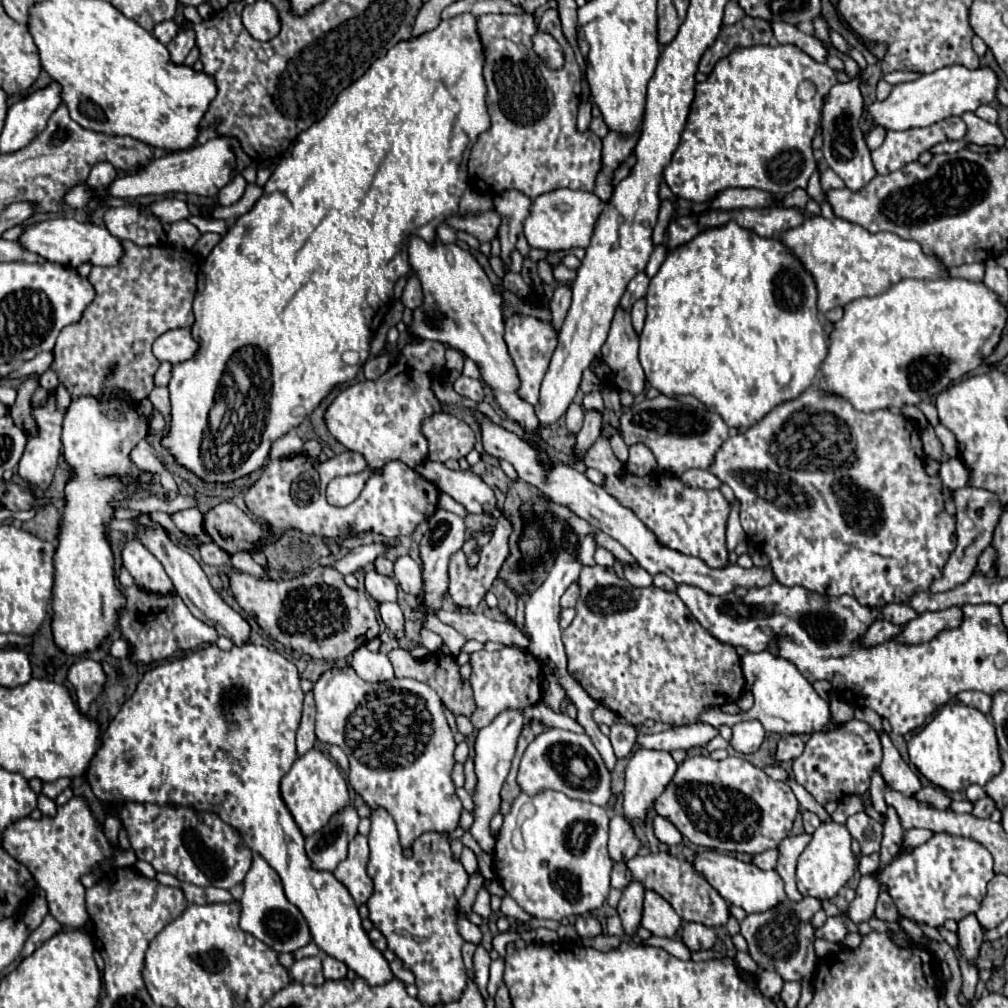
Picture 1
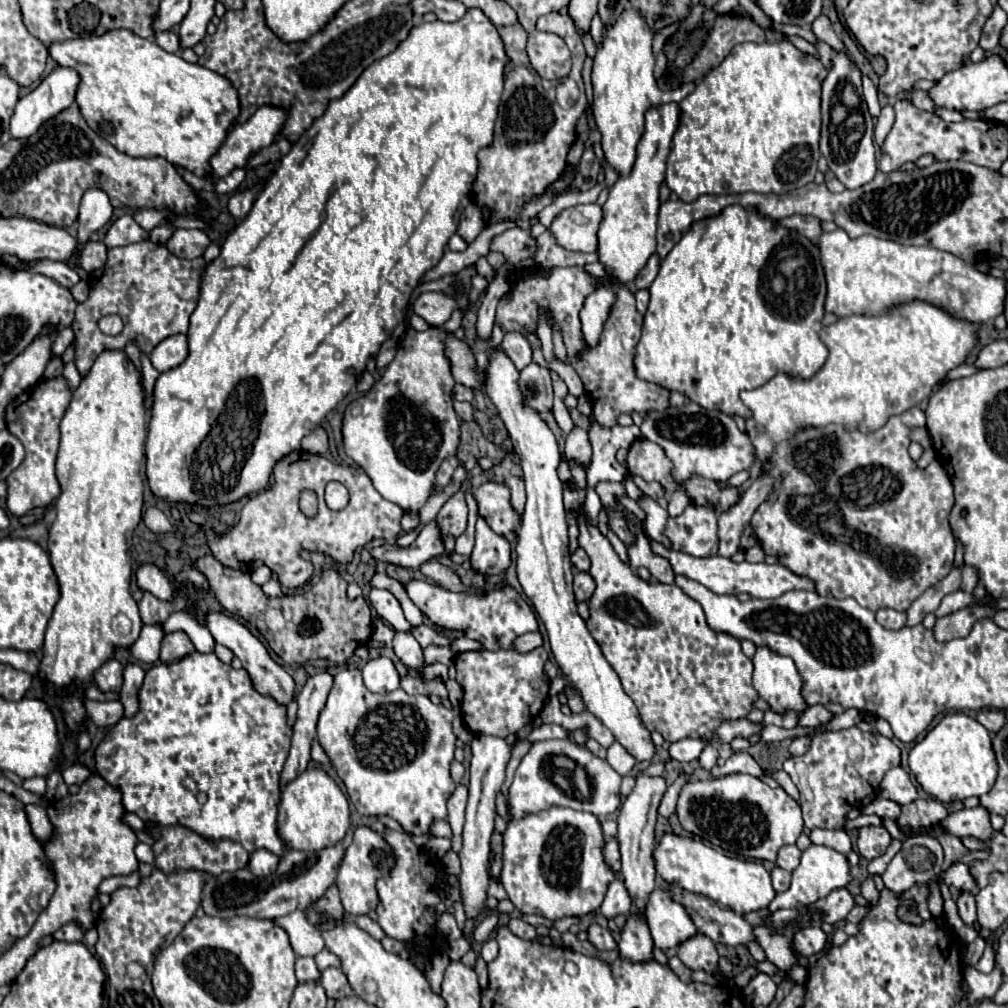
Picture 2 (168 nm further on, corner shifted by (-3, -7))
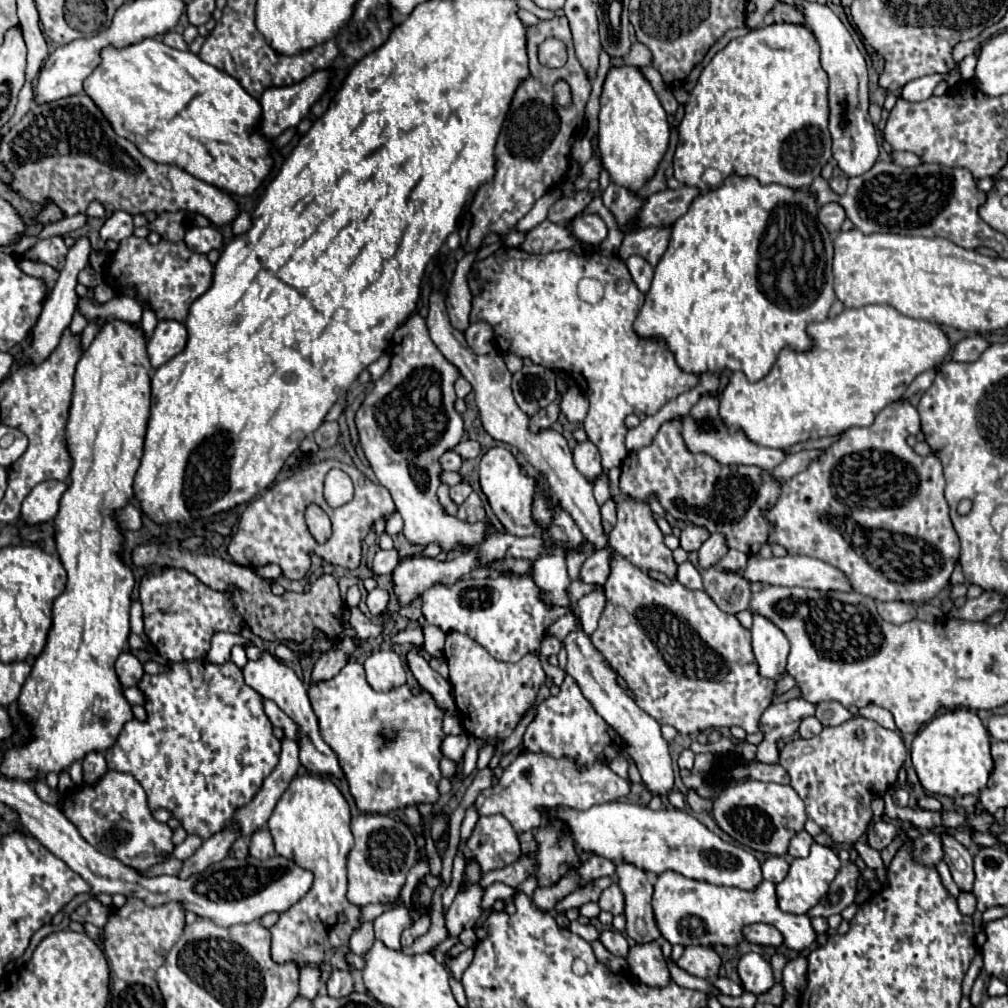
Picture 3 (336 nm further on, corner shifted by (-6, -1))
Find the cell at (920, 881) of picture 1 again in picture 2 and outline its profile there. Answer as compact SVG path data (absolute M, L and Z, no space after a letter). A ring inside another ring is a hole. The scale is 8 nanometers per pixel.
M954 864L954 866L950 866L948 872L946 872L946 884L954 886L956 890L970 890L970 892L976 890L976 882L970 876L968 864Z

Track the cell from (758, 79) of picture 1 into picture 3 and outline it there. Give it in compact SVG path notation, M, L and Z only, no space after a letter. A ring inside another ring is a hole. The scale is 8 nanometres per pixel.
M773 24L755 28L747 36L731 40L723 50L719 50L703 68L693 90L687 92L677 87L673 92L678 103L685 108L673 156L675 178L685 186L697 186L705 192L707 184L701 176L707 168L717 168L723 178L733 174L741 178L753 176L761 184L799 188L811 184L813 178L819 176L821 168L831 160L831 136L827 130L827 74L819 64L819 44L805 26Z

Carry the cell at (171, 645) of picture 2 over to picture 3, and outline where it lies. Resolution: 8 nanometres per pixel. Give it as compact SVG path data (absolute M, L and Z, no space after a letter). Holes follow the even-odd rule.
M181 568L149 570L141 580L139 600L143 604L145 634L149 636L157 654L167 662L203 658L215 632L239 632L241 618L235 614L235 606L227 594L205 586L197 576Z

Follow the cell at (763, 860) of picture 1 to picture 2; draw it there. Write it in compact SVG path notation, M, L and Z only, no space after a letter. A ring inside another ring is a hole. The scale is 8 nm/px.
M784 846L784 848L778 852L776 866L792 872L792 870L800 864L800 856L802 856L802 852L798 850L798 846Z

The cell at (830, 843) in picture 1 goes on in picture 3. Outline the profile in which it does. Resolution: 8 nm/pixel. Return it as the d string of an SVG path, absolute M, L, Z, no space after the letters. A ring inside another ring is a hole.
M813 844L809 856L807 858L795 858L791 862L787 878L777 884L779 908L783 912L789 912L789 914L807 914L807 910L811 906L815 906L815 902L819 902L819 898L829 890L829 884L835 880L839 868L841 868L841 860L831 848L821 846L821 844Z

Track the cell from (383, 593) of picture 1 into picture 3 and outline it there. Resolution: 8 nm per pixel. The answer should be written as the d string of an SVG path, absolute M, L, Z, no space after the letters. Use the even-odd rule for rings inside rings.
M375 588L369 592L367 596L367 606L373 614L381 614L387 610L387 602L389 602L389 592L381 590L381 588Z

